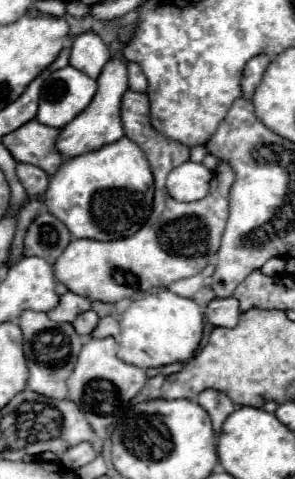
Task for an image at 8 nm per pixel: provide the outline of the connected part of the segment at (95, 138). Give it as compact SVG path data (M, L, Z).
M110 57L108 63L104 65L98 81L98 91L94 95L94 99L90 101L90 105L78 115L74 117L60 133L60 137L56 139L56 147L62 155L66 157L76 157L82 155L86 151L96 151L108 143L118 141L120 137L124 137L124 129L122 129L122 119L120 119L120 103L122 103L122 95L128 89L128 69L126 63L118 57Z

